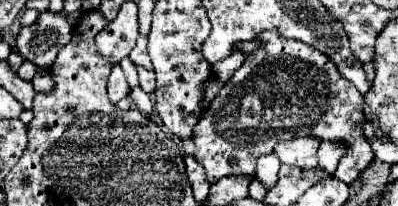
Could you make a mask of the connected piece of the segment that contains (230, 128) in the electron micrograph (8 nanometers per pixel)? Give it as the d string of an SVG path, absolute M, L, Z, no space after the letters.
M276 31L260 33L260 41L262 41L262 47L256 49L252 55L248 55L244 65L220 89L212 105L200 117L200 123L196 125L196 131L192 135L194 159L204 167L208 181L216 183L224 175L254 173L256 159L260 155L272 153L272 149L280 141L288 141L294 135L316 135L322 141L330 139L330 141L340 141L346 145L346 155L340 159L340 165L334 177L350 185L352 181L360 177L360 173L374 159L370 143L364 139L362 129L358 125L364 119L364 97L358 93L356 87L352 87L352 83L348 83L348 79L344 79L338 73L332 59L328 59L324 53L316 51L314 47L300 41L284 39Z

